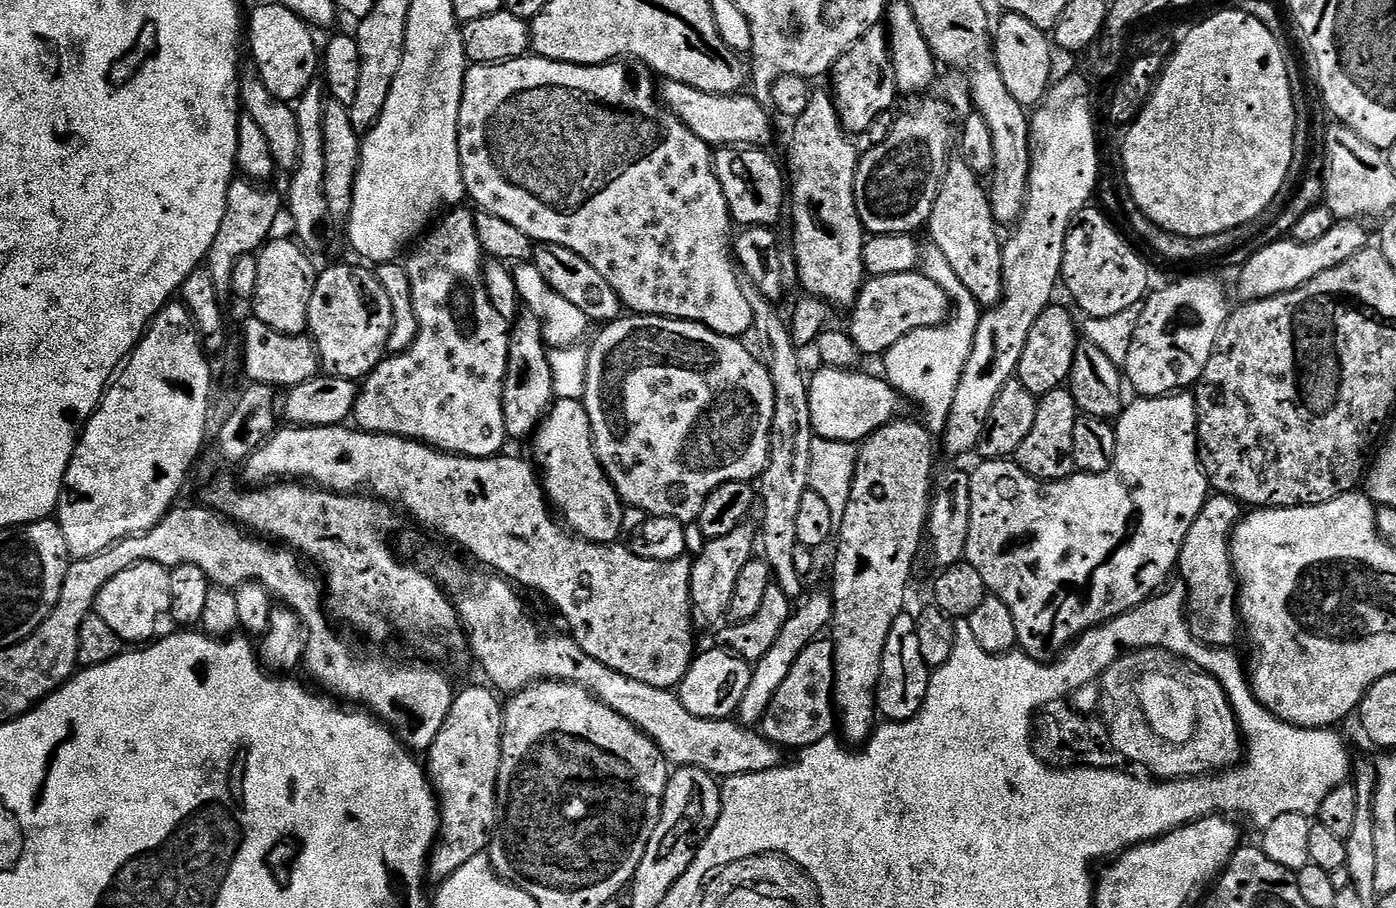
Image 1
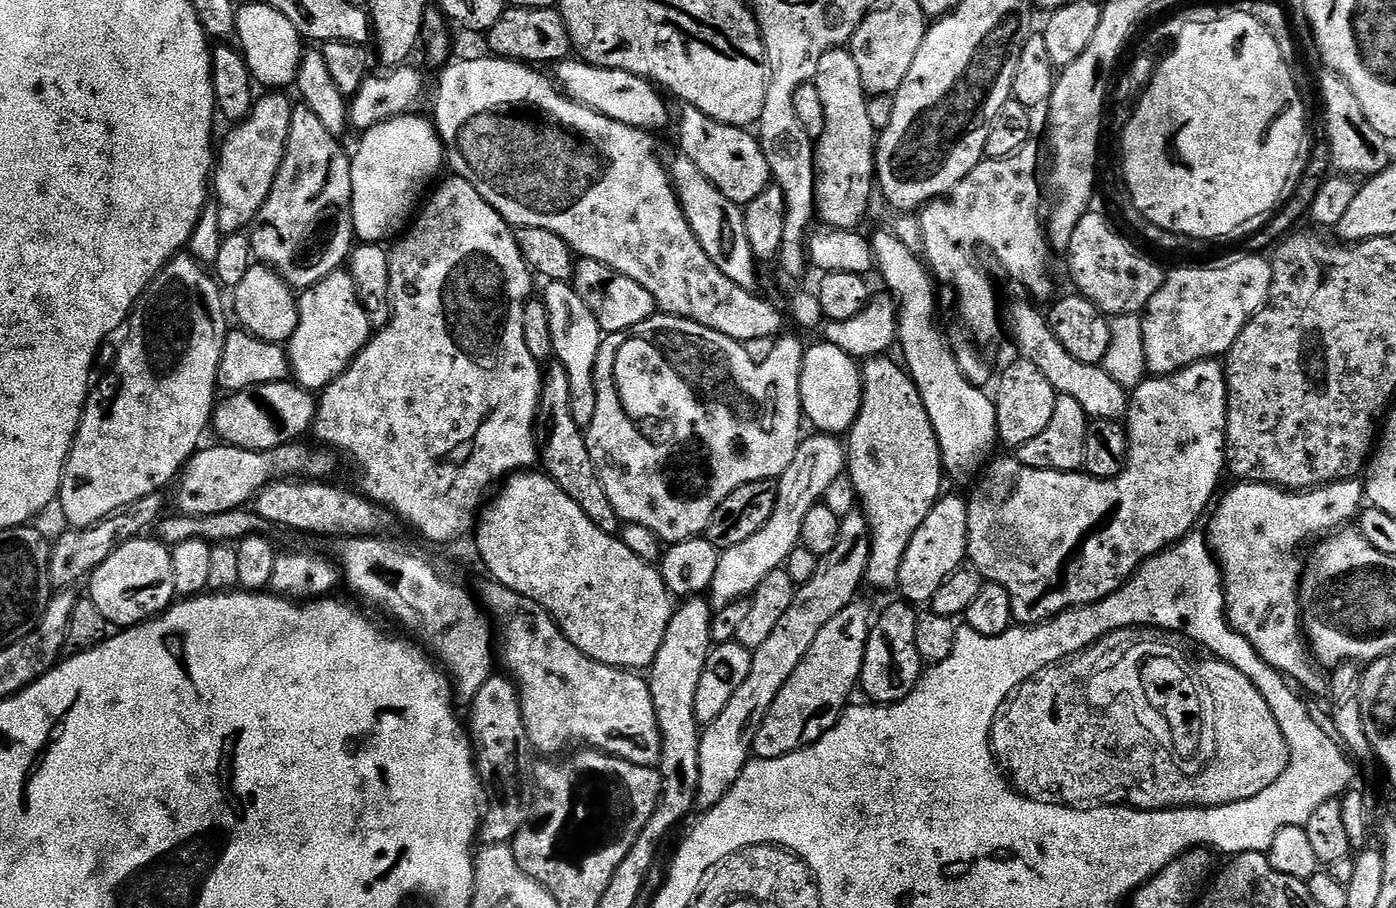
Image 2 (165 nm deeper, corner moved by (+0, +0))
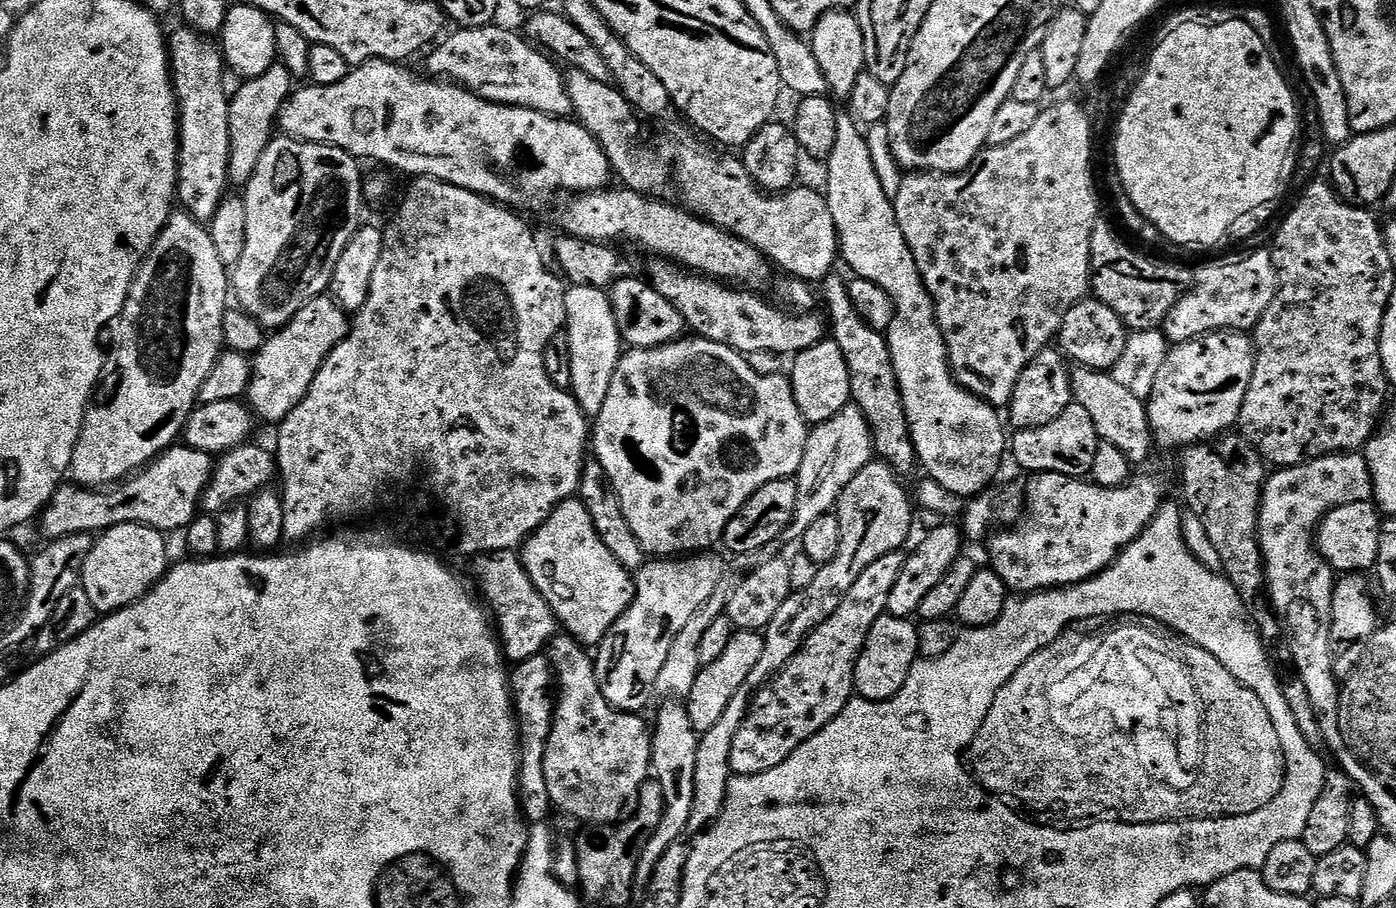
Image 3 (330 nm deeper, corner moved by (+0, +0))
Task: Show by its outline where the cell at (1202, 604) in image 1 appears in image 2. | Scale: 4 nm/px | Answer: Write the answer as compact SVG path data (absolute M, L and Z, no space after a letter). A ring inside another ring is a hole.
M1359 479L1339 480L1333 484L1324 484L1321 488L1289 492L1287 488L1275 488L1272 484L1236 482L1236 485L1222 496L1219 497L1220 505L1218 500L1211 509L1212 521L1208 524L1206 539L1214 560L1220 567L1220 577L1224 580L1224 615L1228 617L1228 625L1238 634L1242 634L1242 638L1271 668L1284 673L1289 681L1295 682L1301 689L1304 687L1306 691L1323 697L1326 692L1326 676L1323 676L1325 673L1318 670L1314 663L1302 631L1302 556L1300 560L1299 552L1307 540L1327 538L1333 532L1351 525L1359 517L1366 500L1363 483Z

